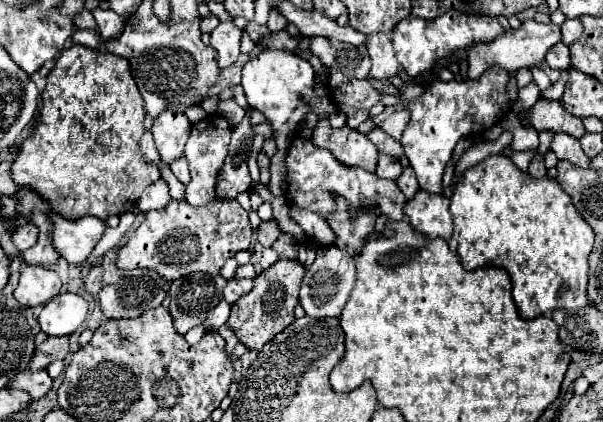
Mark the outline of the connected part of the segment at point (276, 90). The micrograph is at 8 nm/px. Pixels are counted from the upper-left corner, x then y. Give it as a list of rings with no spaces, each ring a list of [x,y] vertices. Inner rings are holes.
[[[264,50],[256,58],[252,58],[242,70],[242,88],[250,108],[260,110],[274,130],[278,152],[270,158],[272,162],[270,162],[268,190],[272,196],[284,196],[286,192],[286,152],[296,136],[296,128],[300,120],[310,112],[314,112],[316,116],[330,116],[336,110],[330,96],[318,96],[314,92],[314,86],[316,80],[314,80],[312,66],[308,64],[308,60],[300,58],[294,52]]]

